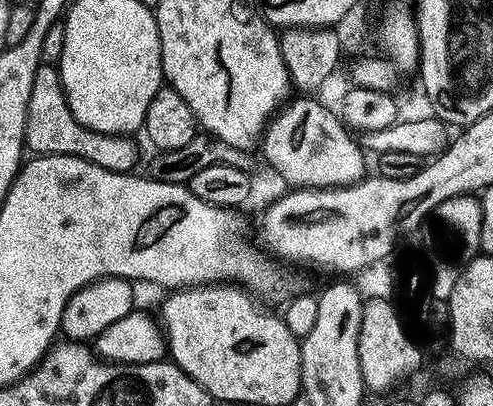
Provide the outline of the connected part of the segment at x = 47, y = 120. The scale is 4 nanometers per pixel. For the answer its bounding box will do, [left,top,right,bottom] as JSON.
[25,64,139,174]

